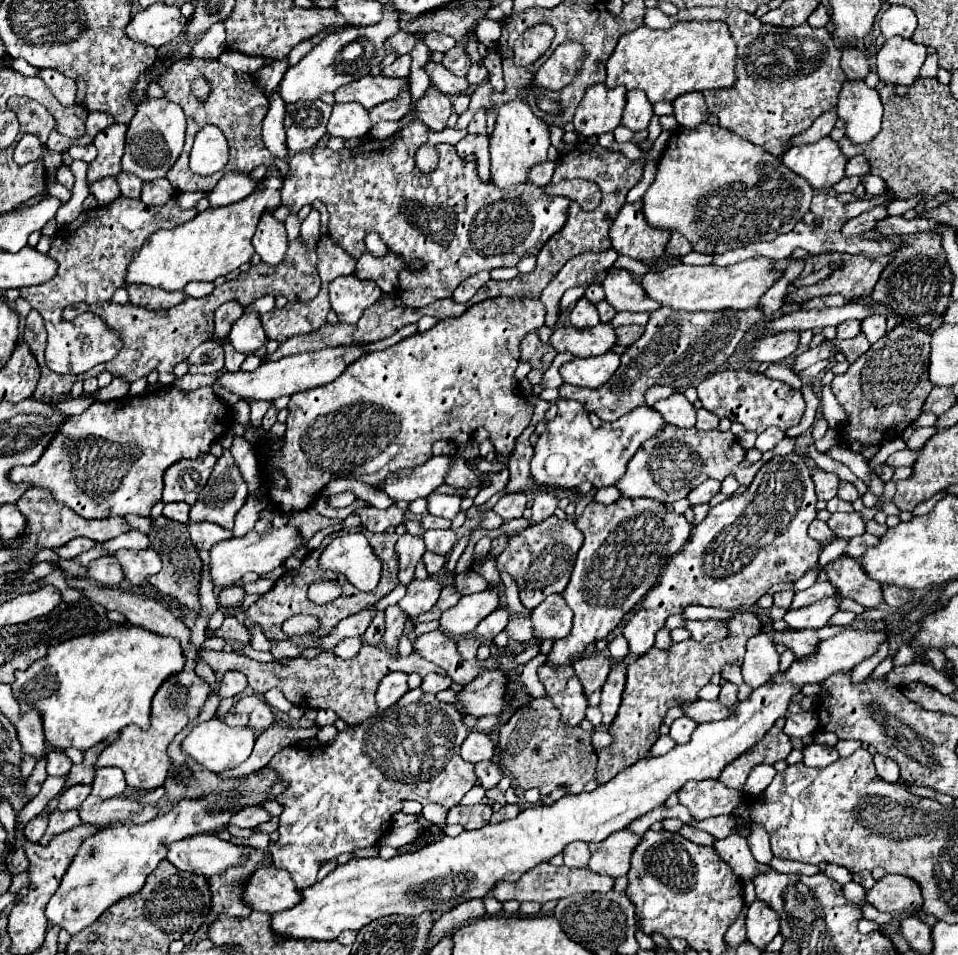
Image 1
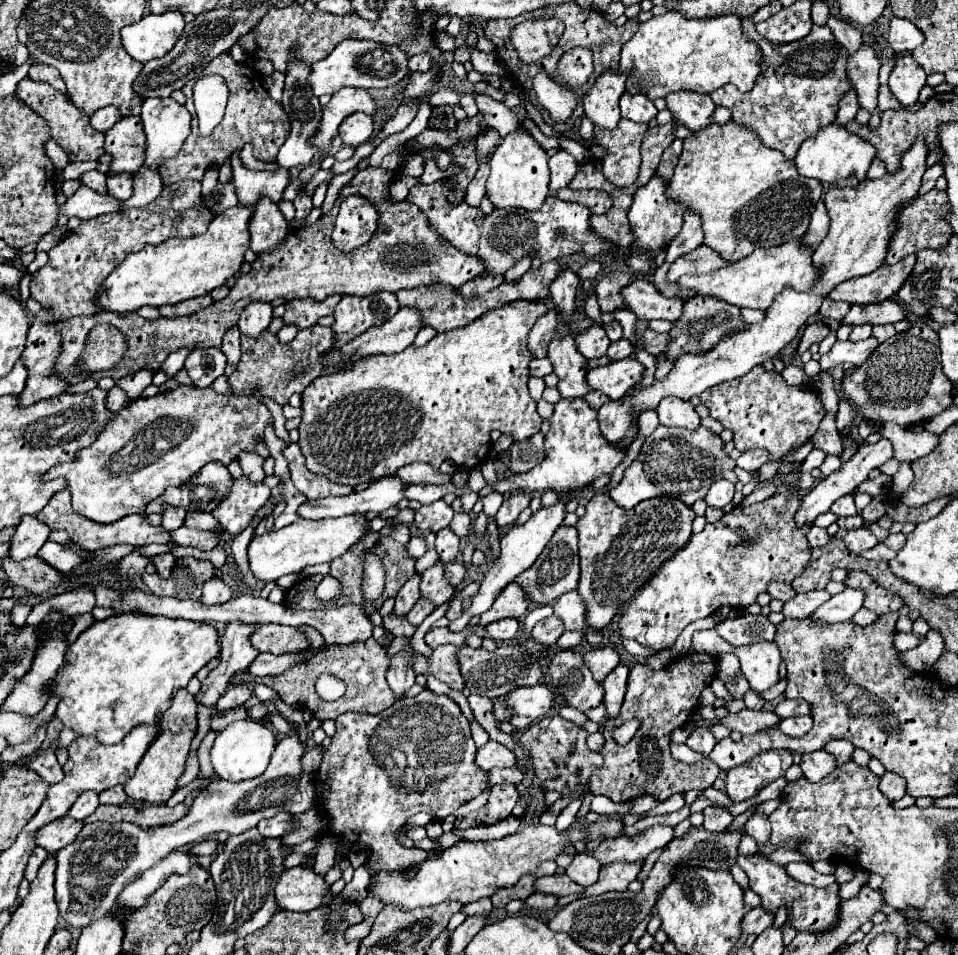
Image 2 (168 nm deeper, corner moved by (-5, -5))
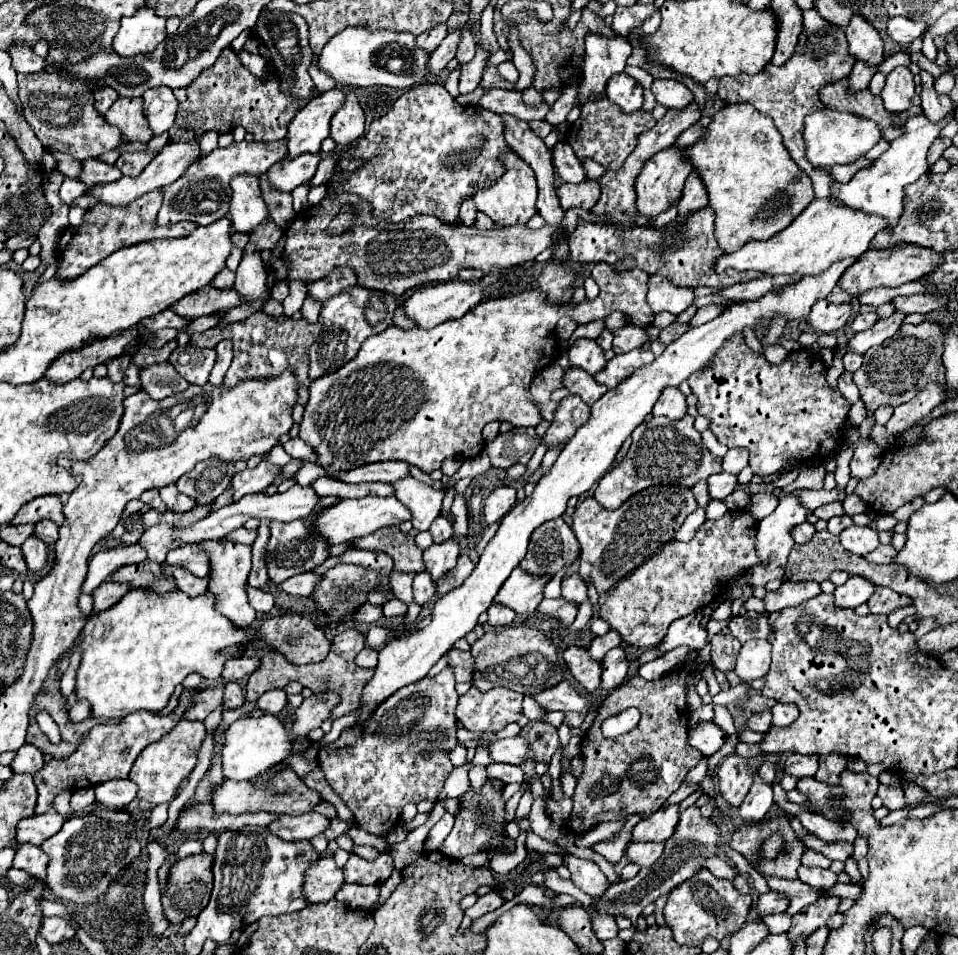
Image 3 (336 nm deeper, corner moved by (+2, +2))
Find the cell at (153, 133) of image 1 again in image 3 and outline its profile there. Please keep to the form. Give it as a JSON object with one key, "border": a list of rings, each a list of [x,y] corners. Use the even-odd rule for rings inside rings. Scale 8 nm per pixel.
{"border":[[[152,87],[142,95],[142,101],[144,101],[144,115],[148,119],[154,137],[170,131],[170,127],[176,121],[176,109],[178,109],[178,101],[172,89]]]}

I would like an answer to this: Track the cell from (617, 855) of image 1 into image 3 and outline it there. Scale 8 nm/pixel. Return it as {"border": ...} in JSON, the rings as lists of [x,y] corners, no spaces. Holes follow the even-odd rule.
{"border":[[[670,805],[670,807],[662,807],[658,809],[654,815],[650,815],[648,819],[642,819],[634,829],[632,829],[632,839],[630,843],[664,843],[676,829],[678,825],[678,805]]]}

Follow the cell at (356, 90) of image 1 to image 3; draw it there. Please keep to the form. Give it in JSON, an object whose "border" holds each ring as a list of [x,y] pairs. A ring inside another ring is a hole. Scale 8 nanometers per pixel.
{"border":[[[338,87],[314,97],[288,125],[288,157],[320,153],[320,143],[330,135],[330,119],[344,105],[346,93]]]}

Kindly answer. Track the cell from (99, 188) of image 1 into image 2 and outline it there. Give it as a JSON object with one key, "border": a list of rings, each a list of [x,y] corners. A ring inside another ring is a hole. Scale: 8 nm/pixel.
{"border":[[[91,170],[91,172],[83,172],[81,174],[81,182],[85,184],[85,186],[89,186],[89,188],[93,188],[95,192],[107,192],[107,186],[105,186],[105,174],[103,172],[99,172],[99,170]]]}

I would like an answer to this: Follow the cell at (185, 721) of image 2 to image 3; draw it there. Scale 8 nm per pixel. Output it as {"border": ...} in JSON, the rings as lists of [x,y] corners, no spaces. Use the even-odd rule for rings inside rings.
{"border":[[[182,719],[168,735],[164,735],[160,741],[150,743],[134,761],[132,771],[128,779],[132,779],[138,785],[138,799],[148,801],[152,805],[170,803],[174,799],[174,793],[180,785],[180,781],[194,769],[198,747],[206,735],[206,729],[202,723]]]}

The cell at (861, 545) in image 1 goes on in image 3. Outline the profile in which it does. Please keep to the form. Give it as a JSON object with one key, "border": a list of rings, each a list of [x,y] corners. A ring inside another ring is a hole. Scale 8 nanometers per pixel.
{"border":[[[880,545],[880,547],[876,547],[876,551],[872,551],[864,557],[872,563],[892,563],[894,555],[896,555],[896,549],[892,545]]]}

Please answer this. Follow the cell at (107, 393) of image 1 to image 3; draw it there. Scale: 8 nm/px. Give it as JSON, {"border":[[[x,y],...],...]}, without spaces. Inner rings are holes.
{"border":[[[170,341],[166,343],[164,347],[160,349],[153,349],[147,346],[141,346],[140,350],[132,357],[132,363],[140,369],[140,367],[146,367],[146,365],[152,365],[152,363],[162,363],[162,361],[168,361],[170,353],[178,347],[178,341]]]}

